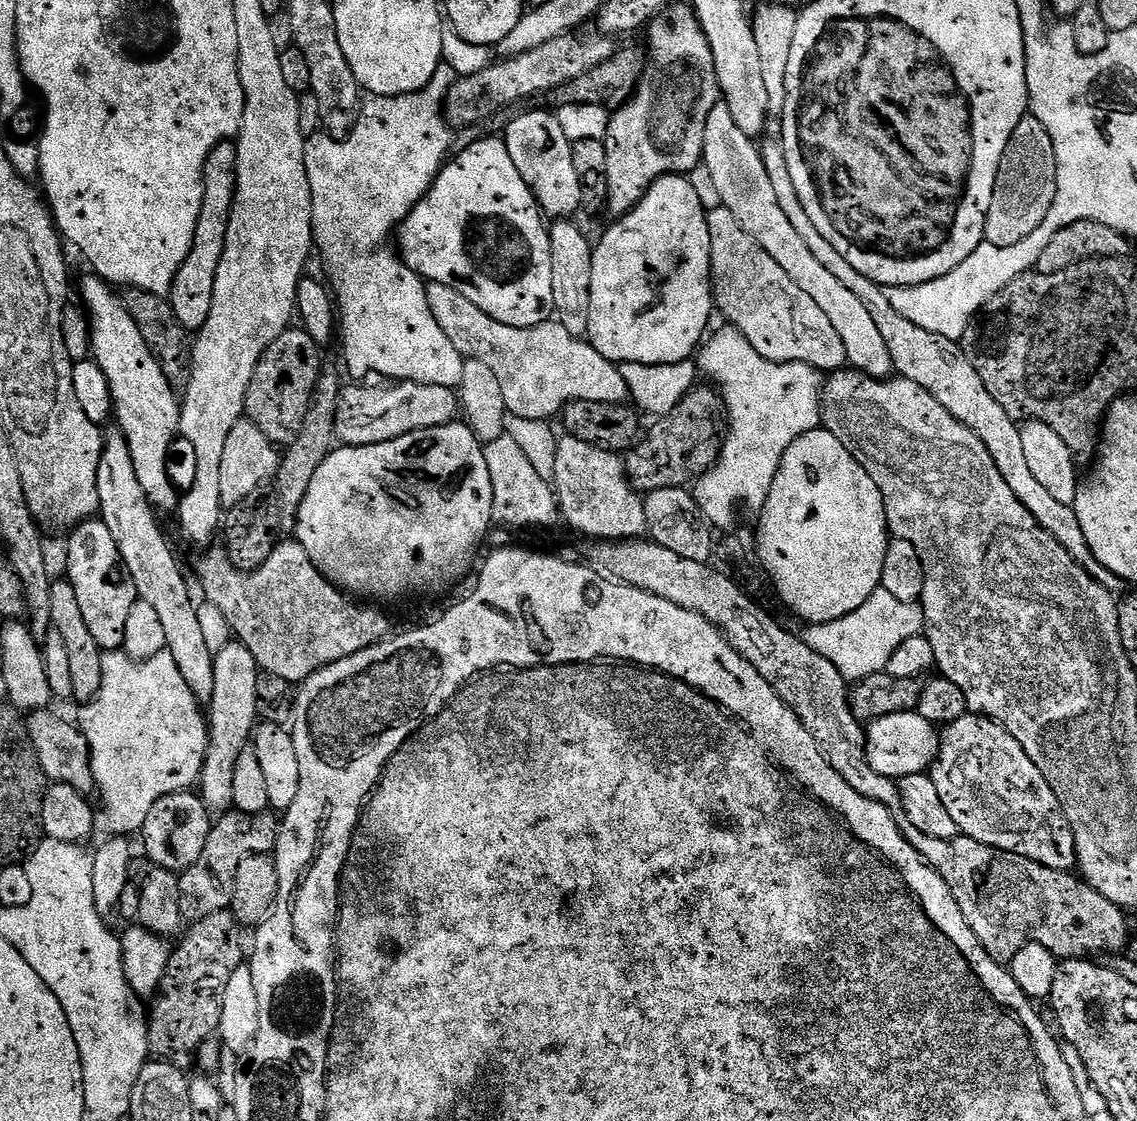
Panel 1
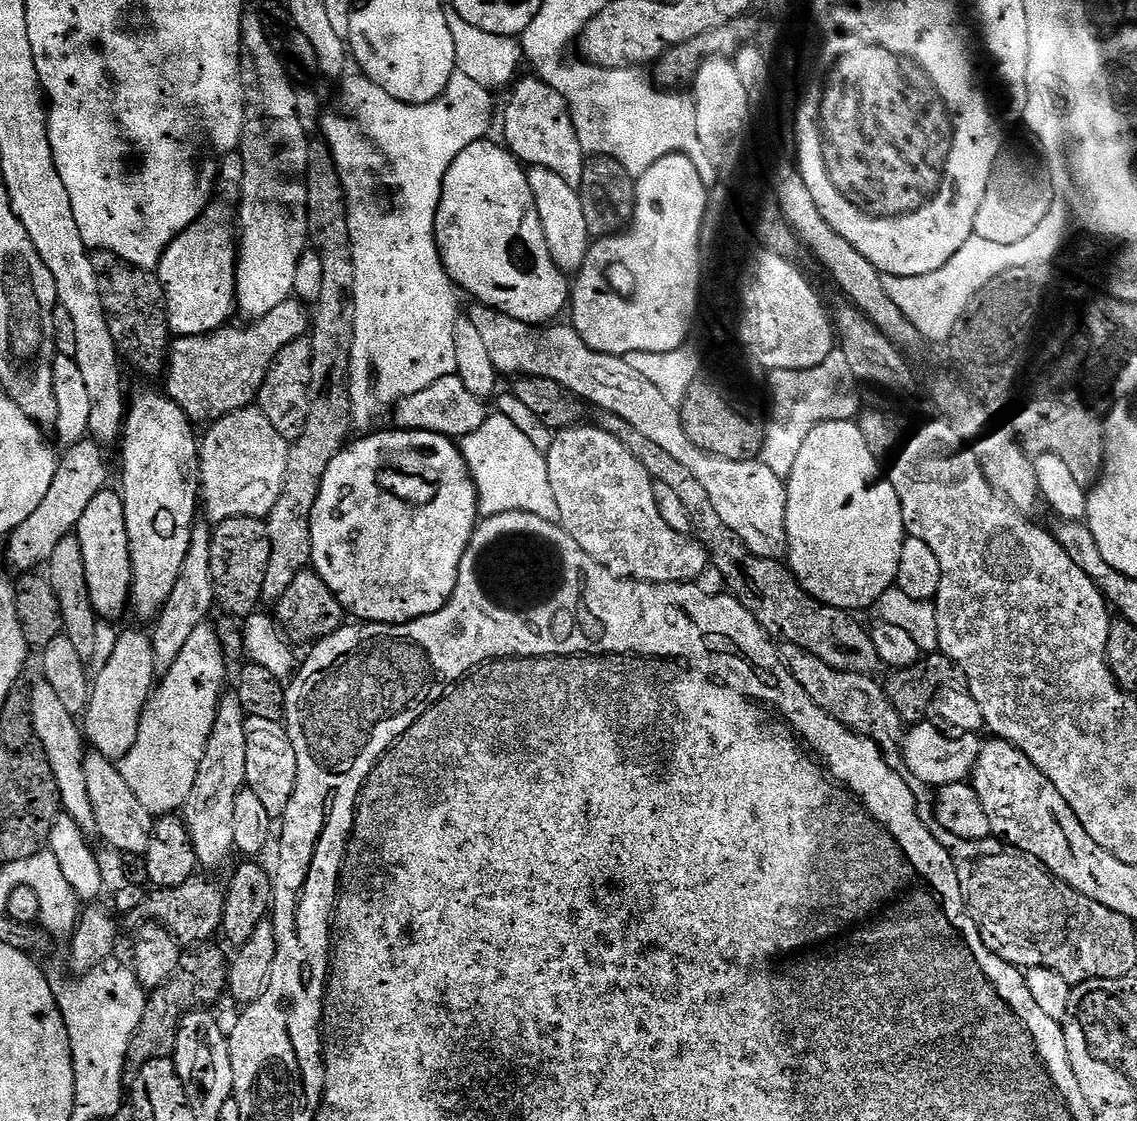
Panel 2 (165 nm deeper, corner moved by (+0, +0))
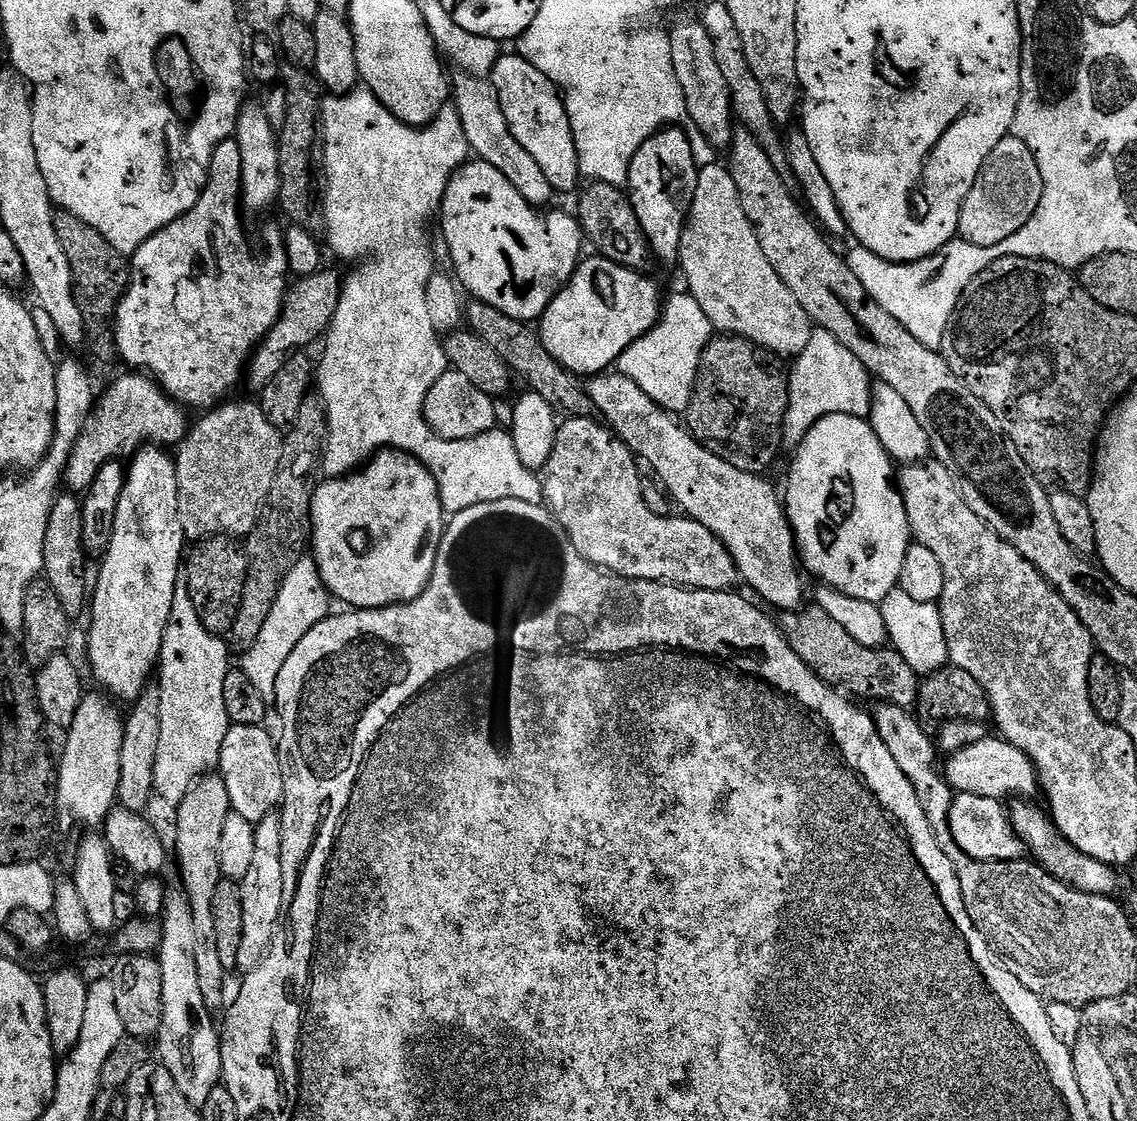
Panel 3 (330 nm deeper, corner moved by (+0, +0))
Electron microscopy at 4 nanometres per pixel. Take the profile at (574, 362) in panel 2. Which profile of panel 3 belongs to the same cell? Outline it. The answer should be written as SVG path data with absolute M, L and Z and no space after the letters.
M597 374L591 377L590 391L597 409L604 411L607 421L616 430L622 430L624 440L636 453L637 457L652 463L652 468L664 479L666 487L672 491L672 496L684 507L683 513L689 518L698 521L715 533L725 546L731 550L731 556L736 562L737 575L755 588L768 602L784 610L797 611L804 600L804 576L795 542L795 532L788 521L786 504L776 493L776 488L770 481L764 480L763 475L753 475L745 472L739 464L723 455L715 456L711 447L703 448L682 425L673 413L667 412L658 402L652 400L646 390L638 382L628 376L619 374Z

